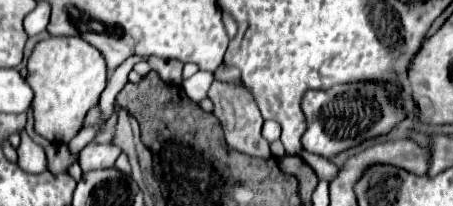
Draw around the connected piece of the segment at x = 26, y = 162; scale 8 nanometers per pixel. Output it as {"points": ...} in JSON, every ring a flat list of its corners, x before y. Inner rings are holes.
{"points":[[20,133,22,143,18,147,18,165,26,171,26,173,42,173,48,171,48,157,42,145,34,143,28,133]]}

